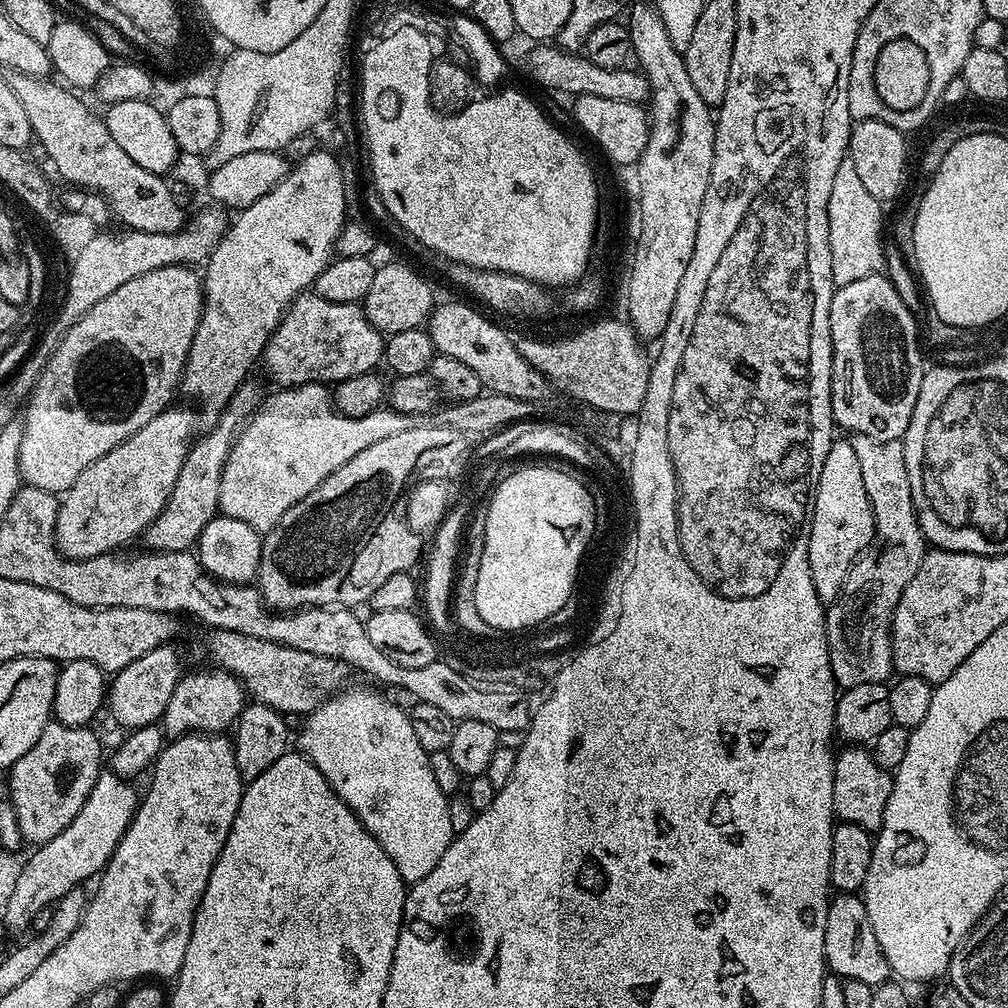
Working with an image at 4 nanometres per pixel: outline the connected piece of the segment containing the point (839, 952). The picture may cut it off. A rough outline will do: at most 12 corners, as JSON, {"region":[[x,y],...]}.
{"region":[[863,899],[828,901],[829,973],[873,986],[893,975]]}

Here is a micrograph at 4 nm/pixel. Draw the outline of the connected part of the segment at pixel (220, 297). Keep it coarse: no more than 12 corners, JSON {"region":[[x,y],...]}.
{"region":[[312,152],[224,229],[182,392],[209,418],[346,223]]}

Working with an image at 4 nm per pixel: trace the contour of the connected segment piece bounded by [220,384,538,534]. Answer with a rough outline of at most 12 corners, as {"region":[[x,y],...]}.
{"region":[[322,384],[248,417],[220,512],[266,534],[366,446],[411,428],[488,435],[537,415],[482,392],[425,416],[346,418]]}

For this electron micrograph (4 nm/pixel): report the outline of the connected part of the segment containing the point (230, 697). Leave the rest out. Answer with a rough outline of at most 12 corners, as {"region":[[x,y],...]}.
{"region":[[228,672],[181,676],[162,717],[169,737],[224,734],[246,693]]}

